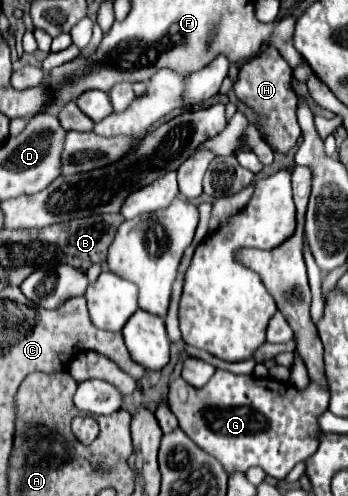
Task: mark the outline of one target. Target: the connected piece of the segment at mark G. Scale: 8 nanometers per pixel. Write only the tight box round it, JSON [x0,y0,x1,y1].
[168,370,328,480]

